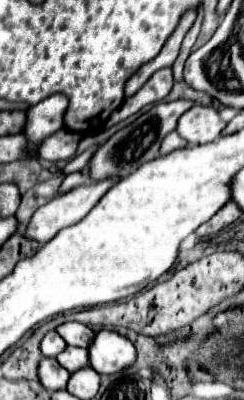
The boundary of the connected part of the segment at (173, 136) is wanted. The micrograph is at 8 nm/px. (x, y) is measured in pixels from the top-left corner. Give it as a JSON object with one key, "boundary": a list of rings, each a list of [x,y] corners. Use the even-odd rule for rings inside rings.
{"boundary":[[[172,131],[172,133],[164,139],[164,145],[160,147],[160,155],[168,155],[168,153],[178,151],[178,149],[184,149],[184,147],[188,147],[188,143],[186,143],[182,137],[178,137],[176,131]]]}

